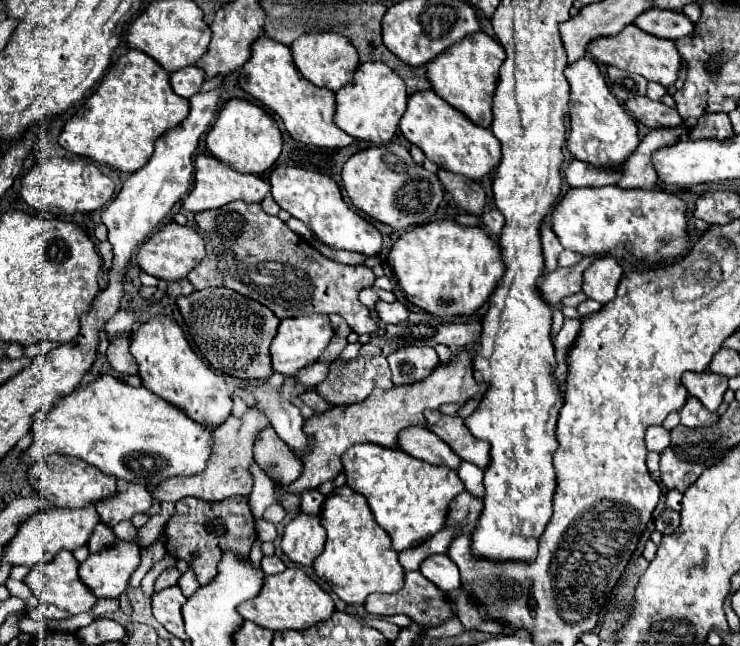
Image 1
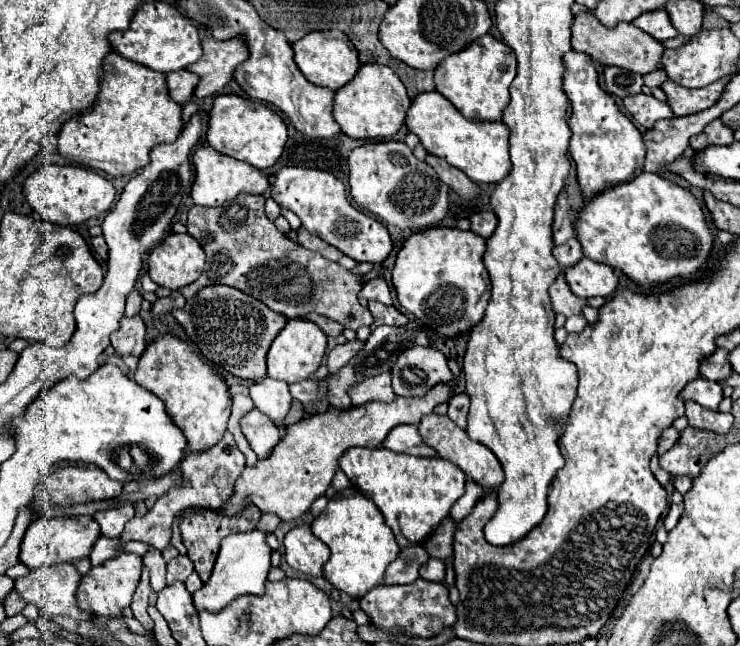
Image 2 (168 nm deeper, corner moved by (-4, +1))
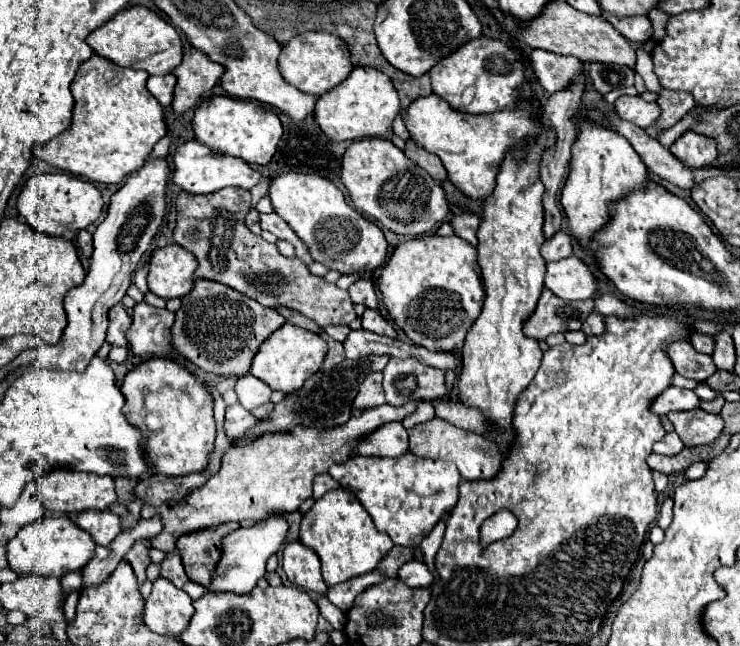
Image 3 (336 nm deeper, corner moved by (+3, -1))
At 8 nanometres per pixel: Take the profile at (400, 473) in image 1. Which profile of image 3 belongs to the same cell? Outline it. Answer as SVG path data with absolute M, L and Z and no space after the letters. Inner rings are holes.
M413 453L389 459L389 457L363 457L353 455L343 463L335 463L329 467L329 475L341 483L343 489L349 489L357 495L361 505L367 509L367 513L373 517L379 531L385 531L395 545L403 547L415 547L423 541L423 537L429 535L429 531L437 525L437 521L443 517L447 509L453 509L459 495L459 469L445 461L433 461L423 459Z

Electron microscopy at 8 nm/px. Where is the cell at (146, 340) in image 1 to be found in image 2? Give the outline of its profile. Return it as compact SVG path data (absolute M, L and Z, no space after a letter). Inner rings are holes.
M160 335L150 343L138 361L134 381L164 401L166 413L186 435L186 451L202 453L202 449L210 449L210 445L216 445L226 433L232 407L228 385L178 337Z

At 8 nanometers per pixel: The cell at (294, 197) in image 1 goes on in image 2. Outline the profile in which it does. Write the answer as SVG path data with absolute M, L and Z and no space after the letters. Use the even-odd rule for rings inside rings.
M284 167L276 173L272 185L272 199L280 207L286 207L292 213L296 213L310 233L318 235L328 245L334 245L336 249L340 249L358 263L382 263L392 251L388 229L374 217L352 207L350 201L346 199L344 183L338 181L328 171L306 167Z

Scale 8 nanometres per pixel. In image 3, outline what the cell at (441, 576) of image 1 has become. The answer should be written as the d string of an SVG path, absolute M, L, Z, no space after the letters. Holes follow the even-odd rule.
M423 561L405 563L399 569L399 579L409 587L429 587L433 583L433 575Z

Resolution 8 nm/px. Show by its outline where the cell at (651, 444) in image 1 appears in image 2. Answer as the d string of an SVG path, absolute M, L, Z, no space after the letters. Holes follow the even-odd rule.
M668 427L668 429L662 433L660 441L658 441L658 455L666 453L670 447L674 447L674 443L678 441L678 437L680 437L680 433L678 433L674 427Z

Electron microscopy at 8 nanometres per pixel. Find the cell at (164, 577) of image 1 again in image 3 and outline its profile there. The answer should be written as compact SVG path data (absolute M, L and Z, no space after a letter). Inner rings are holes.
M177 551L169 553L165 557L165 561L161 563L161 577L169 579L175 587L183 587L189 581L189 577L185 575L185 569L183 569L183 563L181 563L181 557L179 557Z

